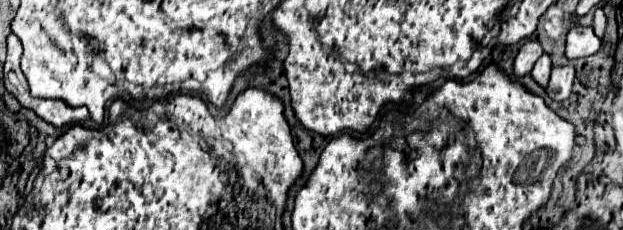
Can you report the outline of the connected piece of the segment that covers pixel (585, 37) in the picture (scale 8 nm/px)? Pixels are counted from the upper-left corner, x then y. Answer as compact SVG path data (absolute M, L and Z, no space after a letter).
M572 26L568 32L568 38L566 38L564 56L568 60L576 60L576 58L592 56L594 52L598 52L598 48L600 48L600 38L596 38L592 28Z

